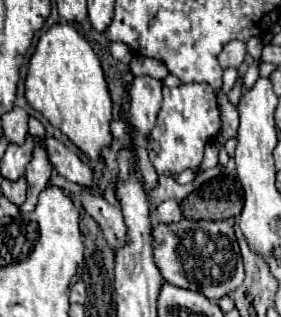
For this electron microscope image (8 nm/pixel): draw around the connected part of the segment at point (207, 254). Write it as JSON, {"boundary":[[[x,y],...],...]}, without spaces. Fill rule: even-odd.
{"boundary":[[[188,221],[152,227],[154,263],[158,265],[162,277],[182,289],[200,291],[210,301],[218,301],[226,293],[238,289],[244,281],[244,267],[240,257],[240,247],[234,237],[230,221]]]}

